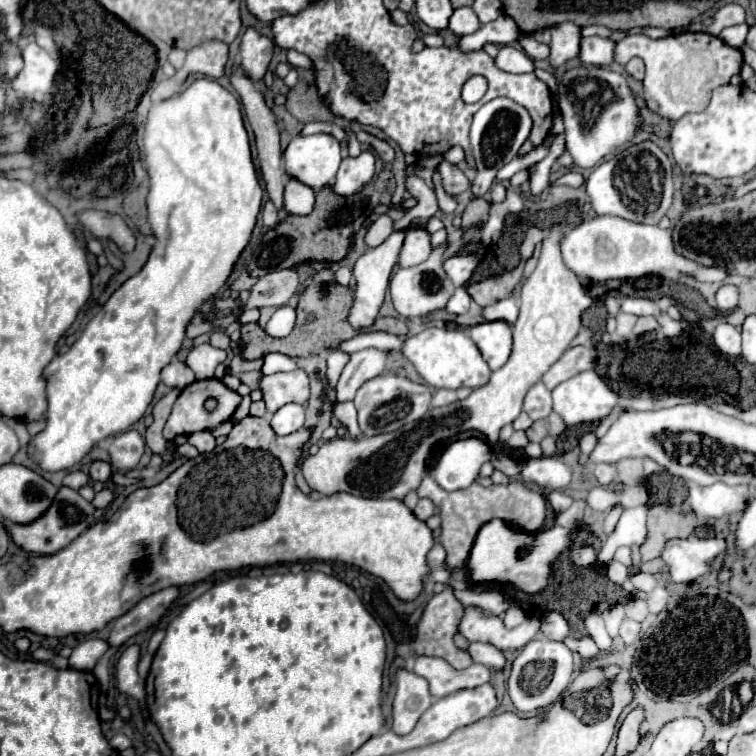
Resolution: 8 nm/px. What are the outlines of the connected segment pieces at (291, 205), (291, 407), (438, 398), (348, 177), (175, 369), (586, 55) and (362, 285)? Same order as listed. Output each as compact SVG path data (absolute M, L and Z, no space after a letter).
M290 177L284 185L284 209L292 215L304 215L304 213L312 213L312 205L316 201L314 189L296 181L294 177Z
M288 403L288 405L280 407L272 415L270 425L278 435L290 435L290 433L302 429L302 425L304 425L304 405Z
M438 389L436 395L432 397L432 407L444 407L450 405L454 401L460 401L464 397L468 397L470 389Z
M362 151L358 157L342 159L342 165L336 173L336 195L348 197L358 193L368 181L374 177L374 155L370 151Z
M172 359L164 369L162 369L162 381L168 385L168 387L176 387L176 389L186 389L188 385L192 385L196 381L192 369L182 363L180 359Z
M584 37L580 47L580 59L586 65L606 67L614 61L614 43L602 37Z
M398 231L398 233L392 233L382 245L378 245L376 249L368 249L354 265L354 279L356 279L356 289L354 289L354 301L352 301L352 307L350 307L350 315L348 315L348 323L352 325L352 329L360 331L360 329L366 329L366 327L372 327L376 317L378 317L378 311L382 307L382 301L384 301L384 293L388 289L388 281L390 281L390 273L398 261L398 253L400 253L400 247L402 247L402 241L404 241L404 235L406 231Z

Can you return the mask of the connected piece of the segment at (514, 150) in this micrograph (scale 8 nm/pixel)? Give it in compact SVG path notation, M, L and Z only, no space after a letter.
M494 99L480 107L480 111L474 115L472 129L470 129L472 155L474 155L476 171L478 171L470 189L476 197L482 197L490 189L492 181L496 179L498 169L510 163L518 155L522 143L530 135L530 129L532 129L530 113L522 105L514 103L512 99Z

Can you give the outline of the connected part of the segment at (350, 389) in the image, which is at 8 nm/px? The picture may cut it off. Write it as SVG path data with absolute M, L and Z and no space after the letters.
M362 349L358 353L352 353L352 359L344 367L336 391L336 401L352 401L356 391L368 381L378 377L384 371L386 353L378 349Z

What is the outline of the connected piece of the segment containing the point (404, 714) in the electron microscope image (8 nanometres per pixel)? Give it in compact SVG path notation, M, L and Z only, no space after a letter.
M404 669L396 673L396 685L398 691L392 705L392 731L396 735L406 735L414 729L420 715L432 705L432 695L422 677L416 677Z

